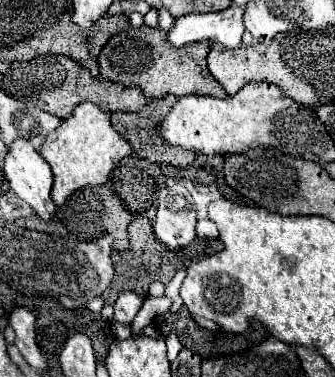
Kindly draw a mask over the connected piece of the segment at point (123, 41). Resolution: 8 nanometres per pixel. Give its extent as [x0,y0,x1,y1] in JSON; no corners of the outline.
[99,26,227,98]

